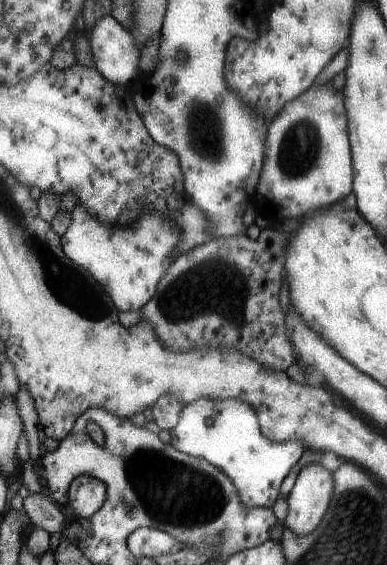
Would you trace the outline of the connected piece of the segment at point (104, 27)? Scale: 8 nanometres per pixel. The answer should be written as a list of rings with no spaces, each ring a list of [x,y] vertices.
[[[112,16],[101,17],[88,34],[89,46],[93,57],[93,65],[100,75],[111,84],[130,89],[138,78],[138,59],[140,50],[136,47],[135,39],[130,31]]]

